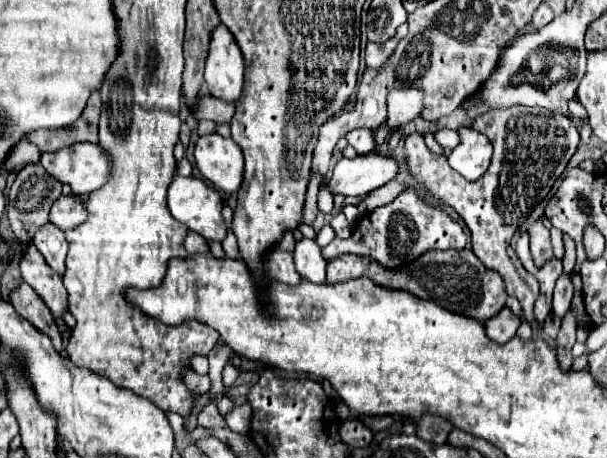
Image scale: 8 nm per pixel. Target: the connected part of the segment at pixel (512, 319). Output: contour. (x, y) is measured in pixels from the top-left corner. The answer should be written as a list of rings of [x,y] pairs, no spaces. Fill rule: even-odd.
[[[504,306],[496,316],[488,318],[484,322],[486,334],[496,342],[496,344],[504,344],[510,338],[514,338],[516,330],[520,326],[520,318],[516,314],[512,314],[512,310],[508,306]]]

